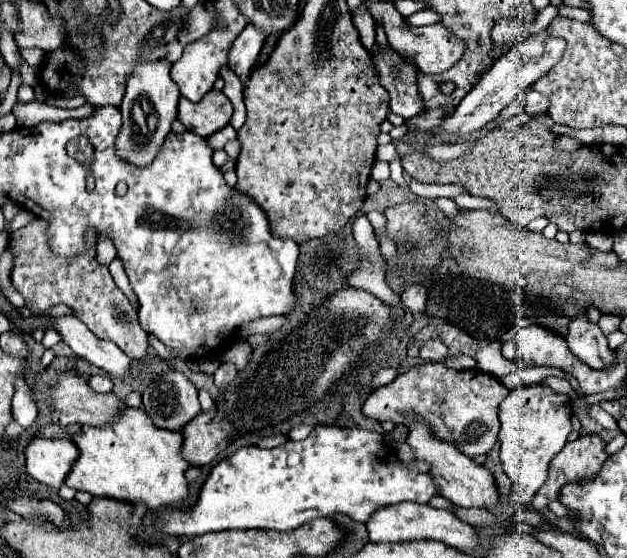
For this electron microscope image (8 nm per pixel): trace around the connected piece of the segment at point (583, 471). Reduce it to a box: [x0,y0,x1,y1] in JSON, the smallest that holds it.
[534,433,608,511]

